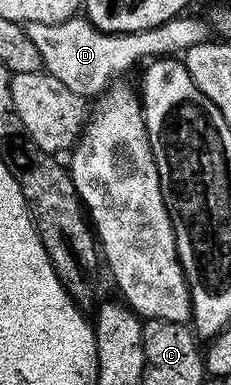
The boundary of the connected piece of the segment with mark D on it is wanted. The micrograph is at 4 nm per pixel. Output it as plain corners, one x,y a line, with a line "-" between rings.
83,16
45,26
29,22
24,26
24,31
26,36
30,36
31,43
38,48
38,56
42,56
46,73
54,76
54,80
62,80
62,84
66,84
70,92
85,100
92,100
124,76
131,66
139,67
148,59
180,56
184,51
194,48
194,44
209,41
209,23
205,19
203,22
200,18
188,17
171,18
166,24
158,24
137,34
107,34
94,29

